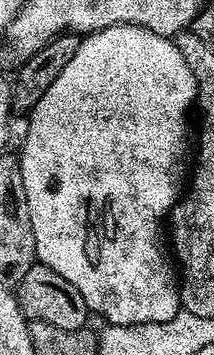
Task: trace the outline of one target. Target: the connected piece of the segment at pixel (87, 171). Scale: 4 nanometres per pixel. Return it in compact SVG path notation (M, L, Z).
M114 25L96 33L86 34L80 40L77 51L69 63L49 83L49 91L30 110L31 122L27 125L27 138L23 141L23 153L18 154L21 179L25 183L25 195L29 203L29 219L33 223L35 256L42 264L53 267L57 275L69 279L85 299L92 314L100 313L104 322L113 325L144 325L145 323L165 323L181 312L179 299L180 282L177 280L177 269L169 256L169 245L165 240L165 222L175 208L185 189L189 177L189 162L193 157L193 141L187 138L187 112L197 101L197 90L193 71L189 63L175 46L174 40L162 37L141 25Z

